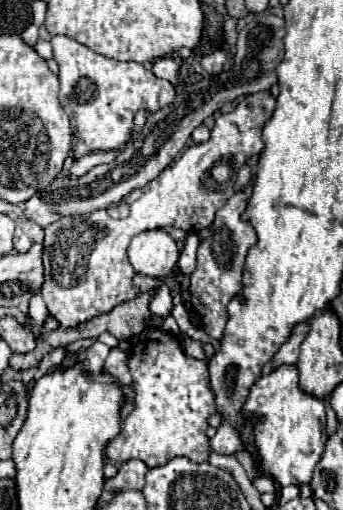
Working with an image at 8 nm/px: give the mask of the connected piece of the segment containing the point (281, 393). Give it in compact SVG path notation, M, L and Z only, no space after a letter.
M280 365L278 369L274 369L272 373L260 377L252 389L250 389L250 397L244 405L246 411L258 415L258 423L254 425L254 441L258 447L258 455L260 455L260 463L264 473L268 473L278 485L304 485L310 483L312 479L312 471L318 465L318 461L322 459L324 453L324 445L326 445L326 407L324 401L302 391L300 383L298 383L298 367L296 365Z

